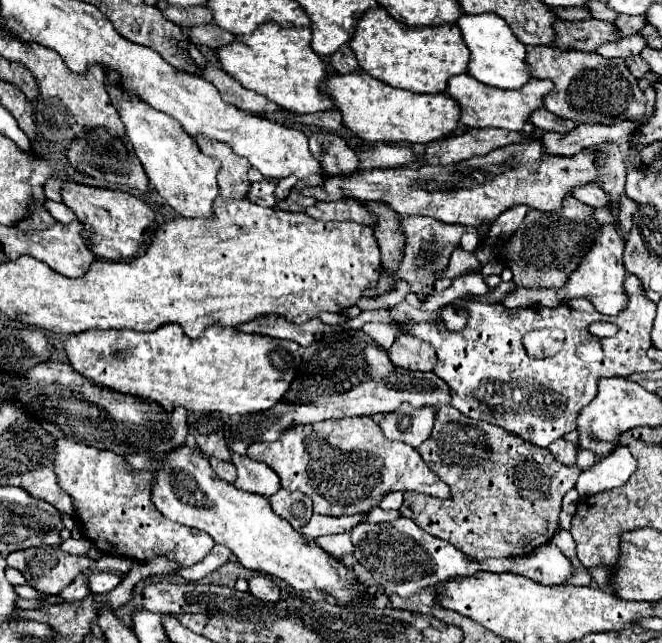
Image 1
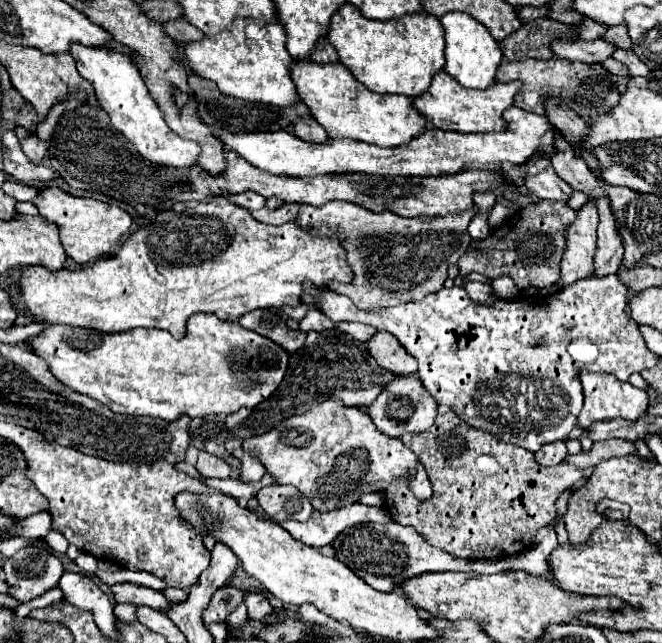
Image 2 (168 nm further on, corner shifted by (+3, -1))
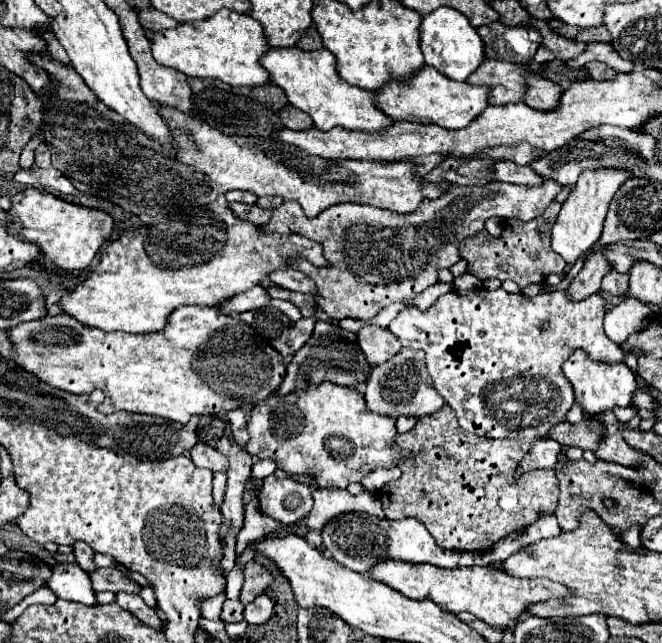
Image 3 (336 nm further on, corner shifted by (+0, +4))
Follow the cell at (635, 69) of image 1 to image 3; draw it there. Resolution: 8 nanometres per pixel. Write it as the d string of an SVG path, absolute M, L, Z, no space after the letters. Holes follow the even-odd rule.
M590 61L590 63L586 63L586 65L584 65L584 71L586 71L592 79L596 79L596 81L606 81L606 79L612 79L612 77L616 75L614 69L610 69L608 65L604 65L604 63L600 63L600 61Z

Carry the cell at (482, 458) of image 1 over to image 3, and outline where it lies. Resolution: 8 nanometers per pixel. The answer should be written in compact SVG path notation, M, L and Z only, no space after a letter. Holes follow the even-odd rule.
M444 405L438 413L432 417L424 417L416 423L414 429L408 433L396 435L394 443L400 449L410 451L412 459L402 459L398 463L402 475L400 478L386 483L378 491L378 499L382 501L382 509L390 520L400 520L404 517L414 517L424 523L424 527L430 531L434 541L452 551L486 551L494 543L498 543L502 537L514 533L520 527L530 525L536 521L538 511L556 511L558 503L558 479L552 469L544 471L530 471L524 473L520 479L514 479L514 471L518 467L518 461L526 455L530 449L528 441L516 441L516 439L490 439L478 437L472 433L464 433L456 421L456 413L448 405Z

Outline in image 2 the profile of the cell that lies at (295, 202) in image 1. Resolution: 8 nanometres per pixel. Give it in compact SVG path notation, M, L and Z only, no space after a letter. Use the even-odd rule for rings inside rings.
M283 204L277 210L269 210L269 208L261 208L261 210L253 210L251 214L265 224L285 224L293 218L297 218L297 210L301 208L301 204Z

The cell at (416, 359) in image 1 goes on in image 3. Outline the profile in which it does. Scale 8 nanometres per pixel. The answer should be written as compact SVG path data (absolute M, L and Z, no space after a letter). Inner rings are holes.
M364 325L356 333L356 337L358 337L356 341L358 341L362 353L366 355L366 361L372 367L378 363L384 363L386 359L394 357L402 349L402 343L390 333L390 329L384 329L384 327Z

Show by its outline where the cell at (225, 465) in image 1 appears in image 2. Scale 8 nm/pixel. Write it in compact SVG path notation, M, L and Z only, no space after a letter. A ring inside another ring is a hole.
M199 452L199 460L195 466L207 478L231 478L233 476L233 470L227 462L219 460L217 456L211 456L207 452Z

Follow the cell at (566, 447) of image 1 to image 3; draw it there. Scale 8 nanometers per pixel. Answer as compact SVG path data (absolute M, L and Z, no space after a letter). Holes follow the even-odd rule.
M552 439L536 441L536 443L532 443L530 451L520 461L514 475L520 477L522 473L532 471L532 469L552 469L558 463L558 453L560 453L560 445L556 441L552 441Z

